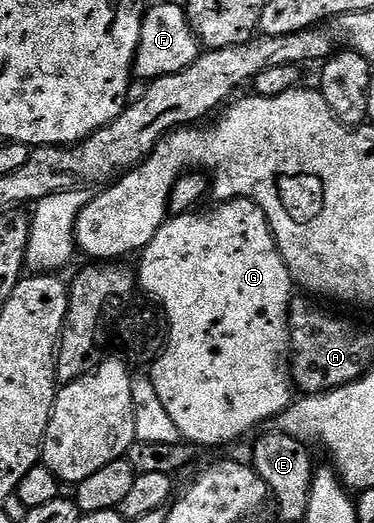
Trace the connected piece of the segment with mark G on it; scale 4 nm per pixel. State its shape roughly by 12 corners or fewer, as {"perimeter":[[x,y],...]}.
{"perimeter":[[265,213],[168,218],[138,256],[149,378],[216,449],[293,401]]}

